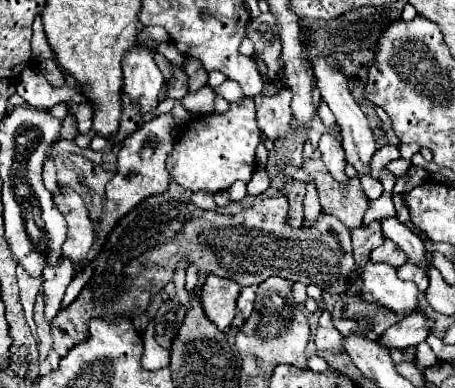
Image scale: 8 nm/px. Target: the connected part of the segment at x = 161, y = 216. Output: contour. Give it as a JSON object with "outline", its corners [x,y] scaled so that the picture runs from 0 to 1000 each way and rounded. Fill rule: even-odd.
{"outline":[[[371,477],[371,492],[327,508],[314,518],[301,539],[279,549],[240,601],[240,621],[231,642],[213,657],[209,698],[200,724],[187,735],[187,745],[174,755],[174,765],[152,786],[130,796],[130,807],[112,827],[112,869],[116,869],[116,899],[130,910],[130,920],[143,920],[143,910],[169,889],[169,879],[187,879],[191,869],[191,832],[204,817],[222,822],[253,822],[253,812],[292,817],[297,807],[314,807],[327,786],[327,771],[341,750],[358,745],[367,729],[380,724],[380,704],[393,688],[393,673],[411,673],[424,683],[437,683],[451,704],[473,704],[495,719],[521,724],[530,740],[569,735],[578,719],[609,709],[626,714],[635,724],[657,724],[666,735],[697,735],[723,760],[749,760],[771,745],[780,729],[780,673],[771,652],[771,595],[749,580],[749,570],[705,549],[697,570],[684,585],[657,585],[653,595],[631,580],[631,544],[635,523],[626,503],[587,508],[587,513],[560,513],[547,534],[516,554],[486,554],[477,544],[451,544],[437,539],[420,518],[420,497],[407,497],[393,477]]]}

